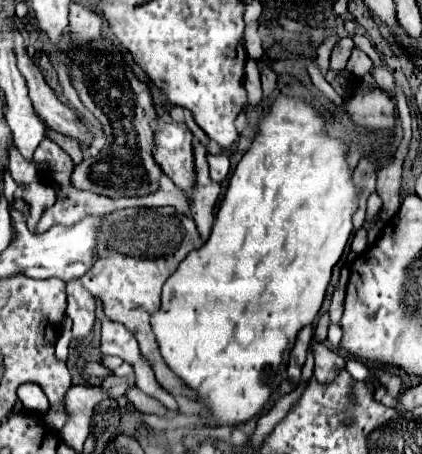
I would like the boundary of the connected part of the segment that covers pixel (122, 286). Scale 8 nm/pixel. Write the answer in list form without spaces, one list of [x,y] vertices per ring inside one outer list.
[[[125,208],[105,214],[101,234],[97,240],[97,262],[81,276],[81,282],[103,304],[103,312],[111,322],[123,324],[135,334],[143,358],[151,364],[161,388],[173,396],[185,396],[195,400],[197,394],[187,390],[185,384],[167,368],[161,358],[155,334],[149,326],[149,316],[159,308],[161,286],[177,270],[179,262],[191,252],[201,248],[203,240],[197,232],[191,216],[185,214],[161,214],[161,208]]]

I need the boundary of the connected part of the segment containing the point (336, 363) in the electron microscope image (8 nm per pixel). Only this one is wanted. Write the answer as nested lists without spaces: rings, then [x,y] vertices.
[[[315,344],[313,346],[313,356],[315,356],[315,372],[313,376],[321,384],[329,384],[335,380],[335,376],[345,368],[345,358],[333,350],[329,350],[325,344]]]

